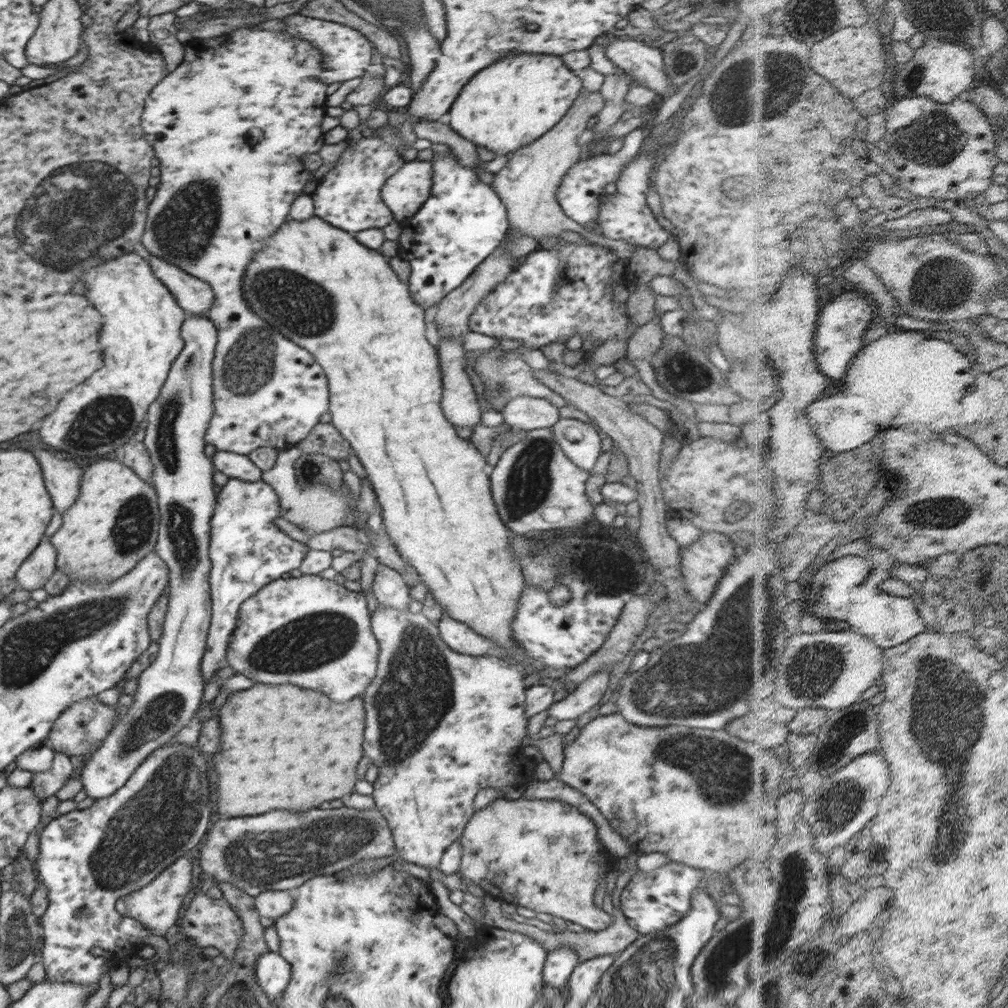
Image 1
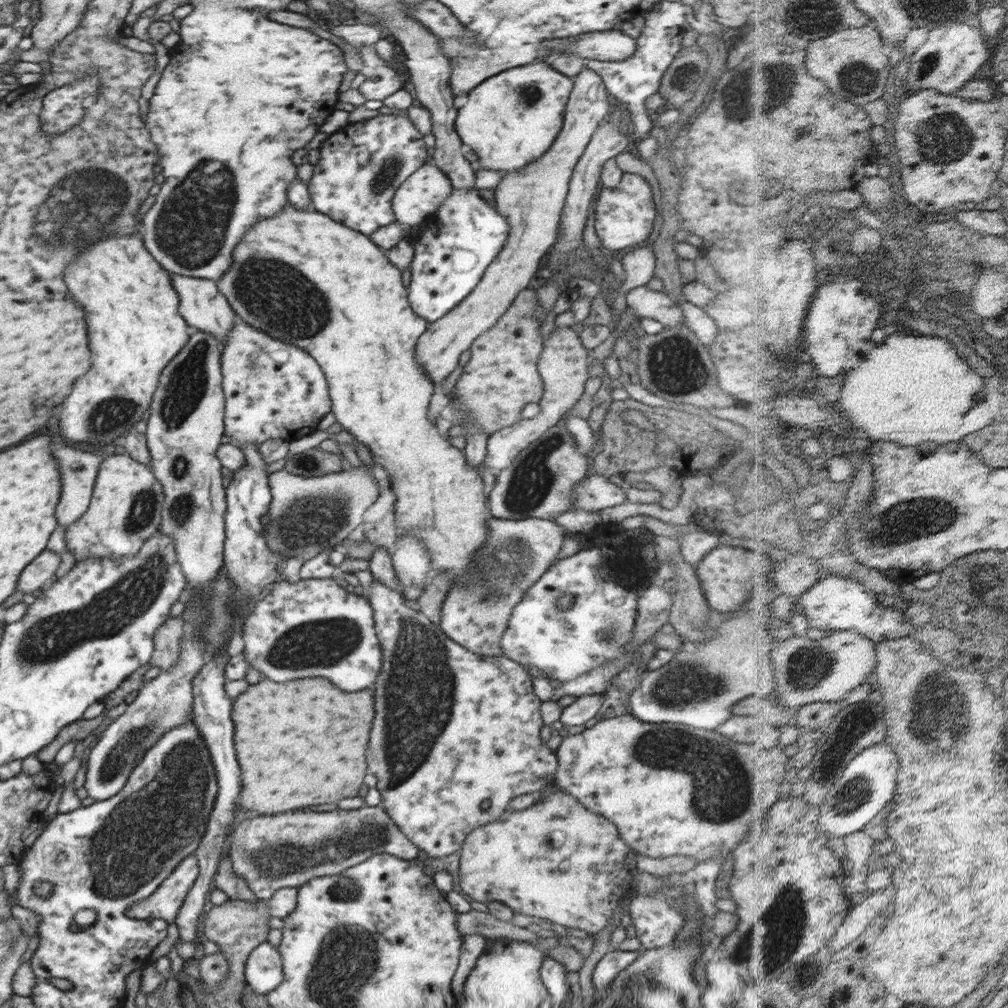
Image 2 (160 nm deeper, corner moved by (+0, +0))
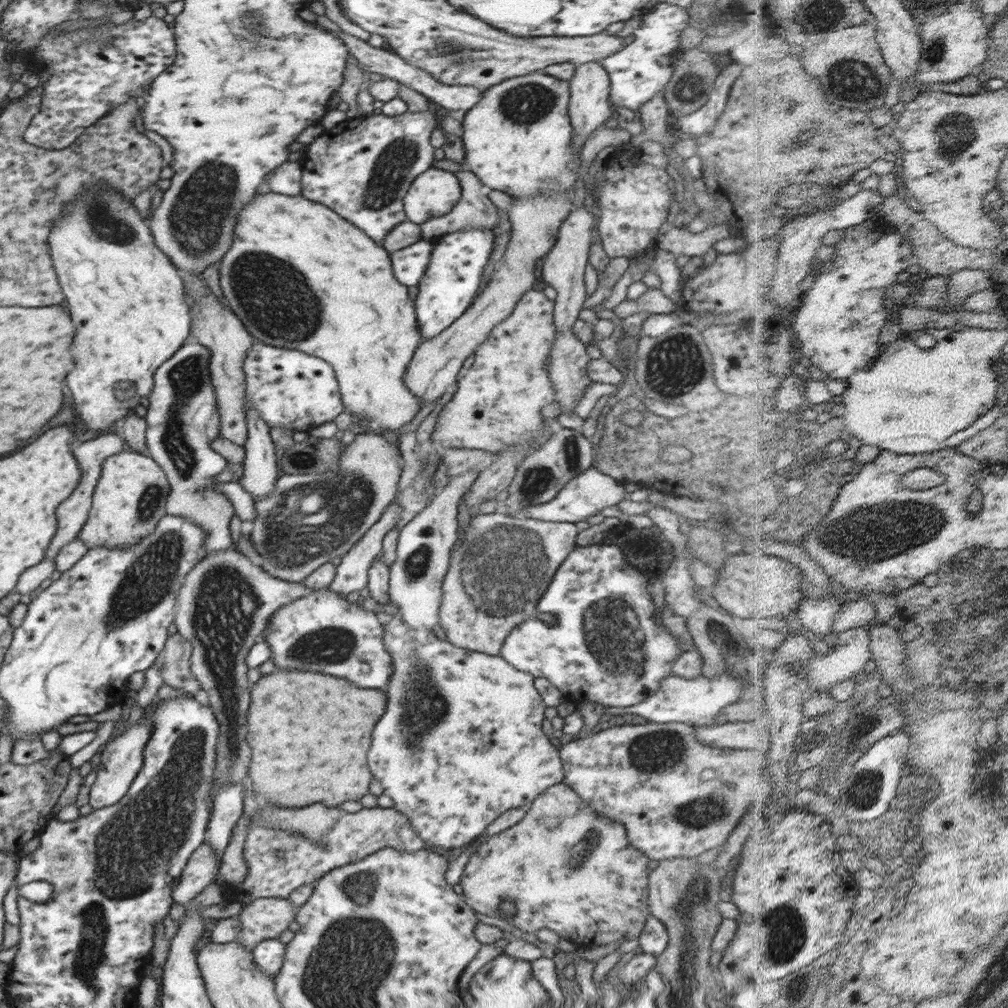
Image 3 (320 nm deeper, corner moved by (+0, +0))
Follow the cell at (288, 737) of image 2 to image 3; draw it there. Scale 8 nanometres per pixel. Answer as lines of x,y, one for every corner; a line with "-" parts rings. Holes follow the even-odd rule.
278,668
251,688
248,744
252,746
252,762
248,776
254,792
270,804
286,808
314,802
338,806
368,794
372,774
366,752
374,724
386,708
382,690
356,688
356,684
328,674
296,674

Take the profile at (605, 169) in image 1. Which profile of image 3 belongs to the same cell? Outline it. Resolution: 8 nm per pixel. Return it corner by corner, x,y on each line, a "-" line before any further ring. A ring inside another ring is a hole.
666,2
658,4
652,10
648,10
641,15
641,25
635,30
635,39
623,49
615,52
613,55
602,59
601,65
608,71
610,83
609,100
618,108
630,108
638,113
640,106
648,102
656,93
663,92
667,82
672,78
674,71
674,56
672,53
678,50
678,38
680,32
688,27
688,21
692,18
693,9
674,6

